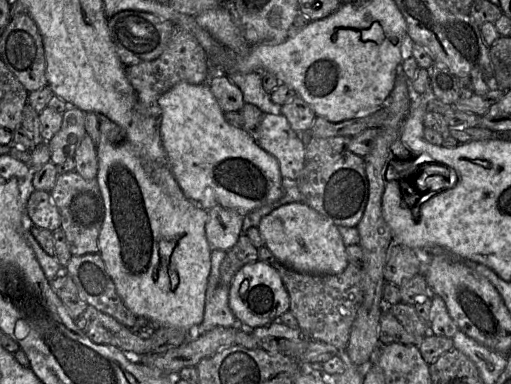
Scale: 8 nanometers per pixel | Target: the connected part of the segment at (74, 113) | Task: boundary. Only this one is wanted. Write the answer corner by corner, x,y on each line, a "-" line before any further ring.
71,105
63,113
62,125
55,136
48,142
51,151
50,161
55,165
73,158
82,139
87,135
85,129
86,112

